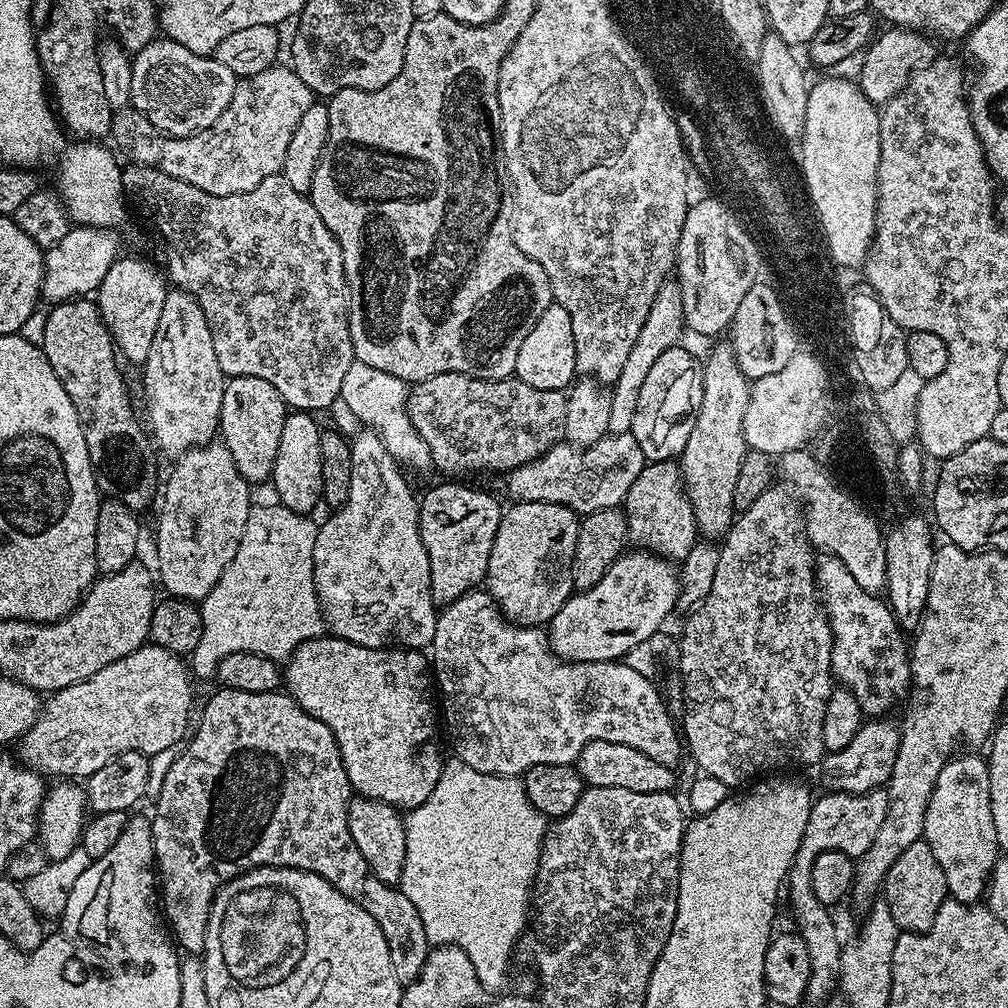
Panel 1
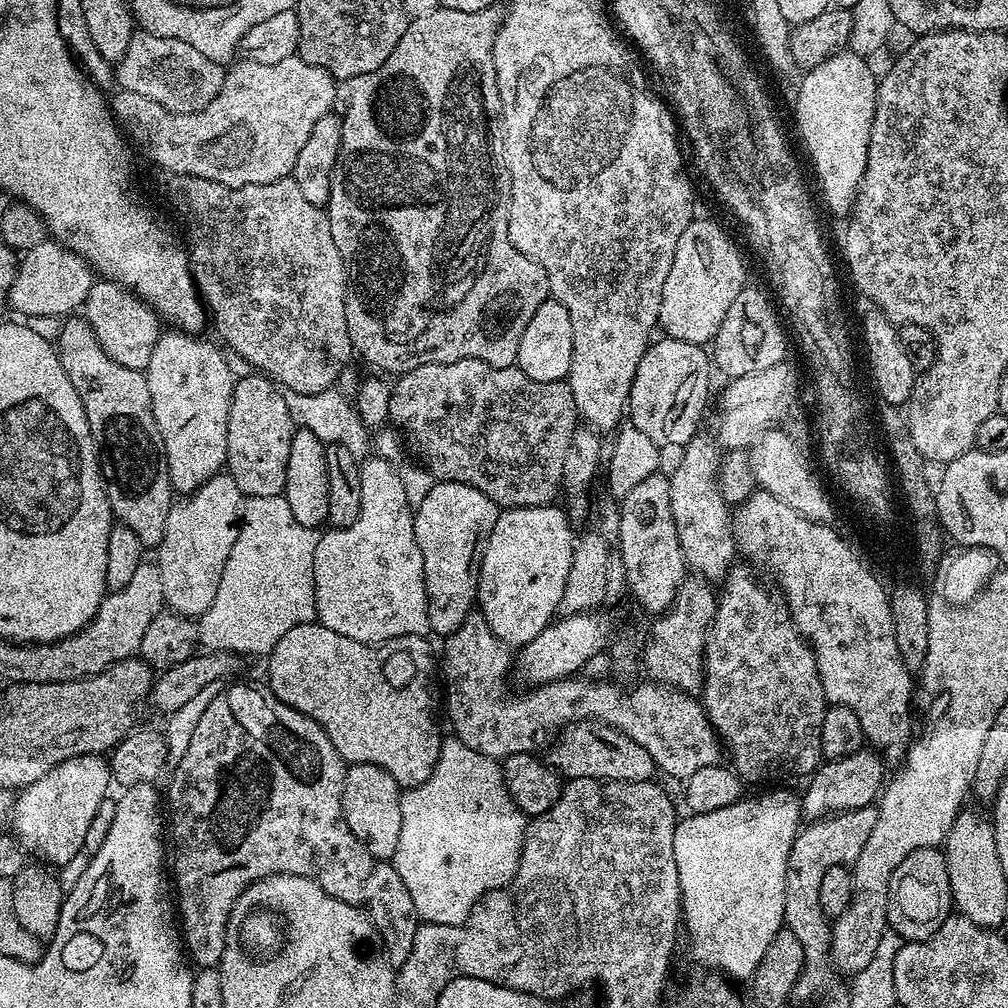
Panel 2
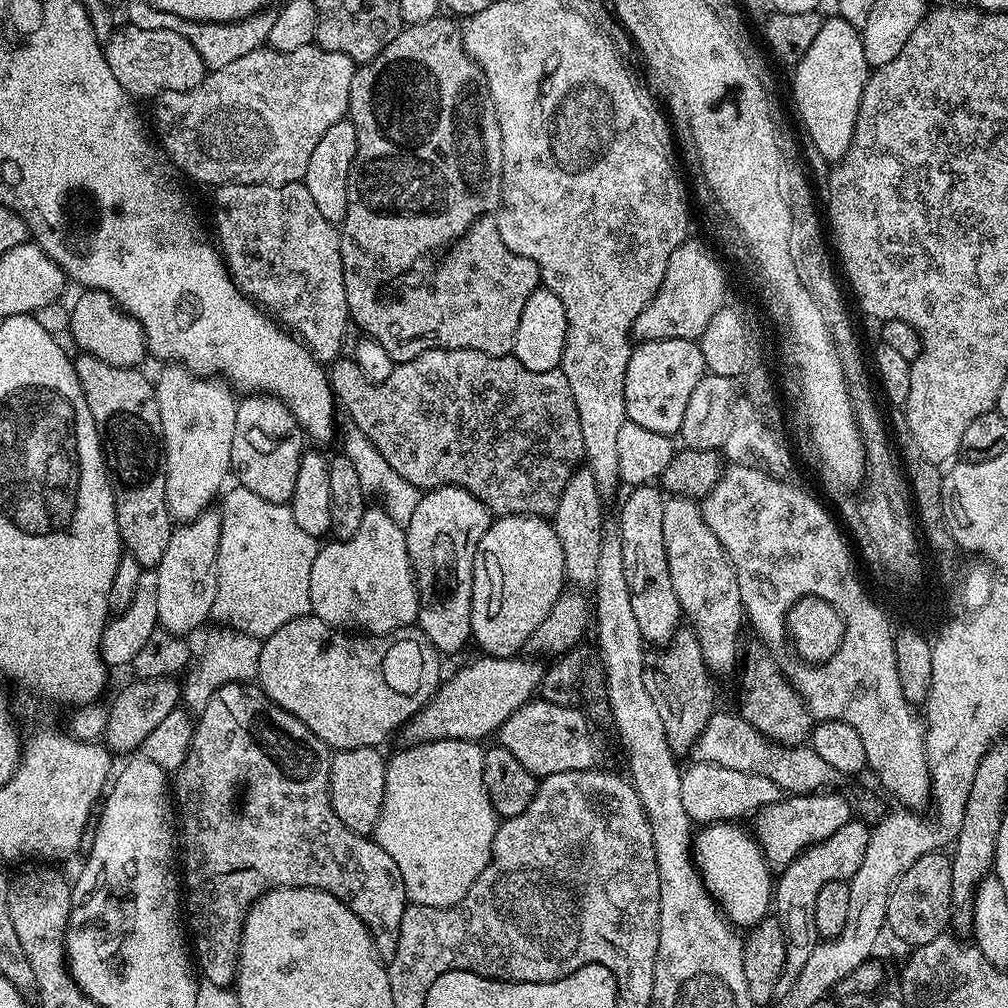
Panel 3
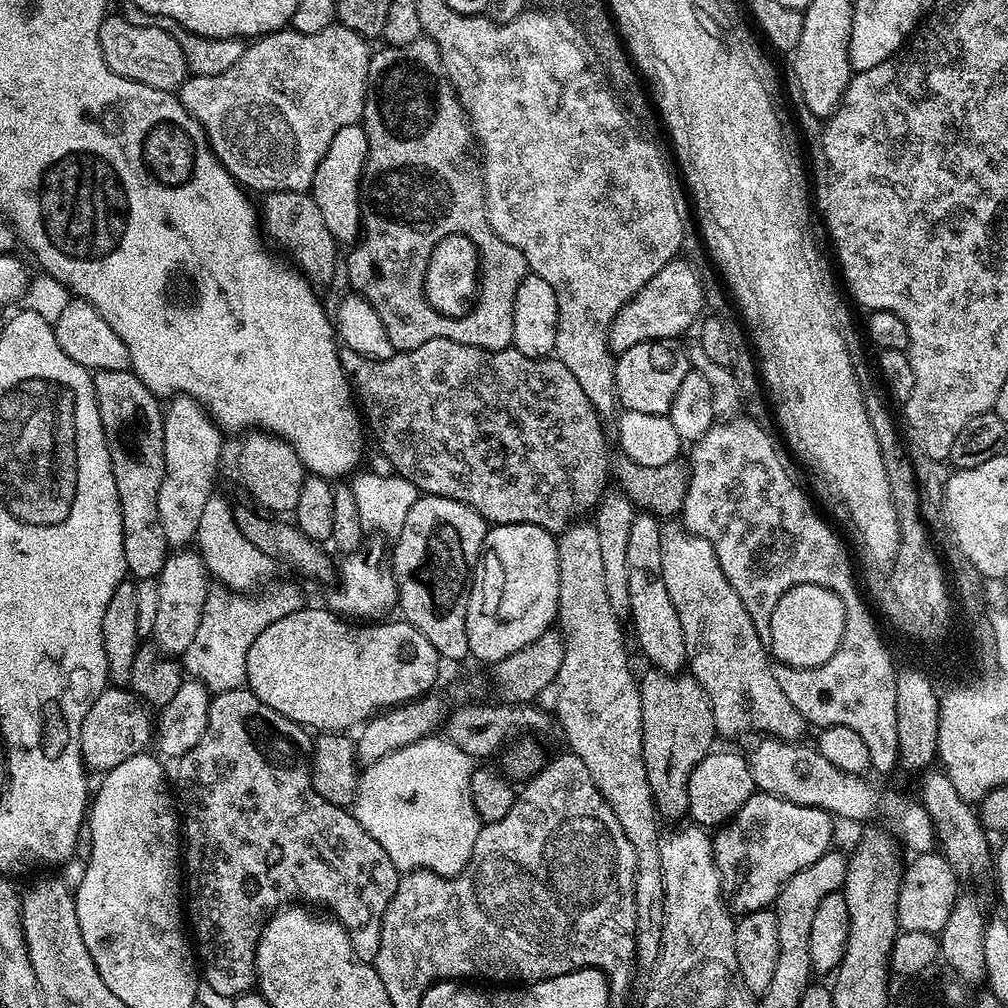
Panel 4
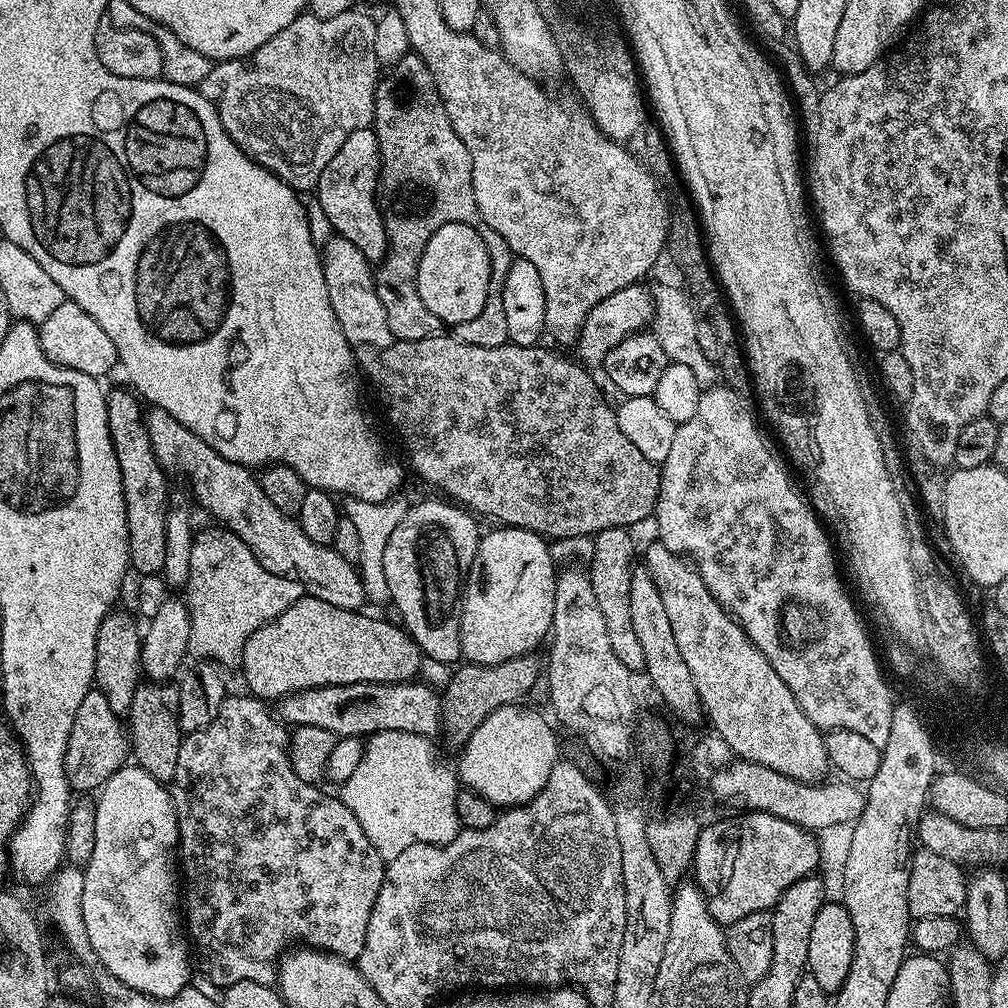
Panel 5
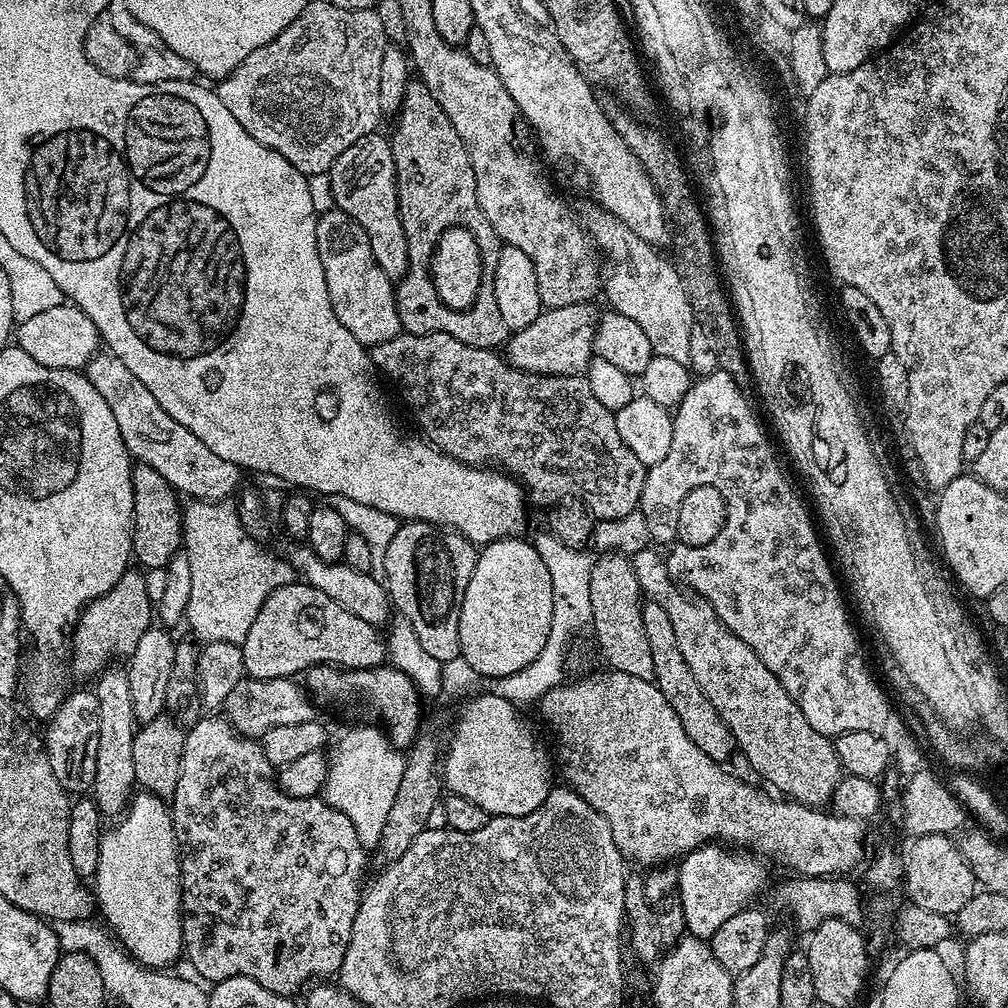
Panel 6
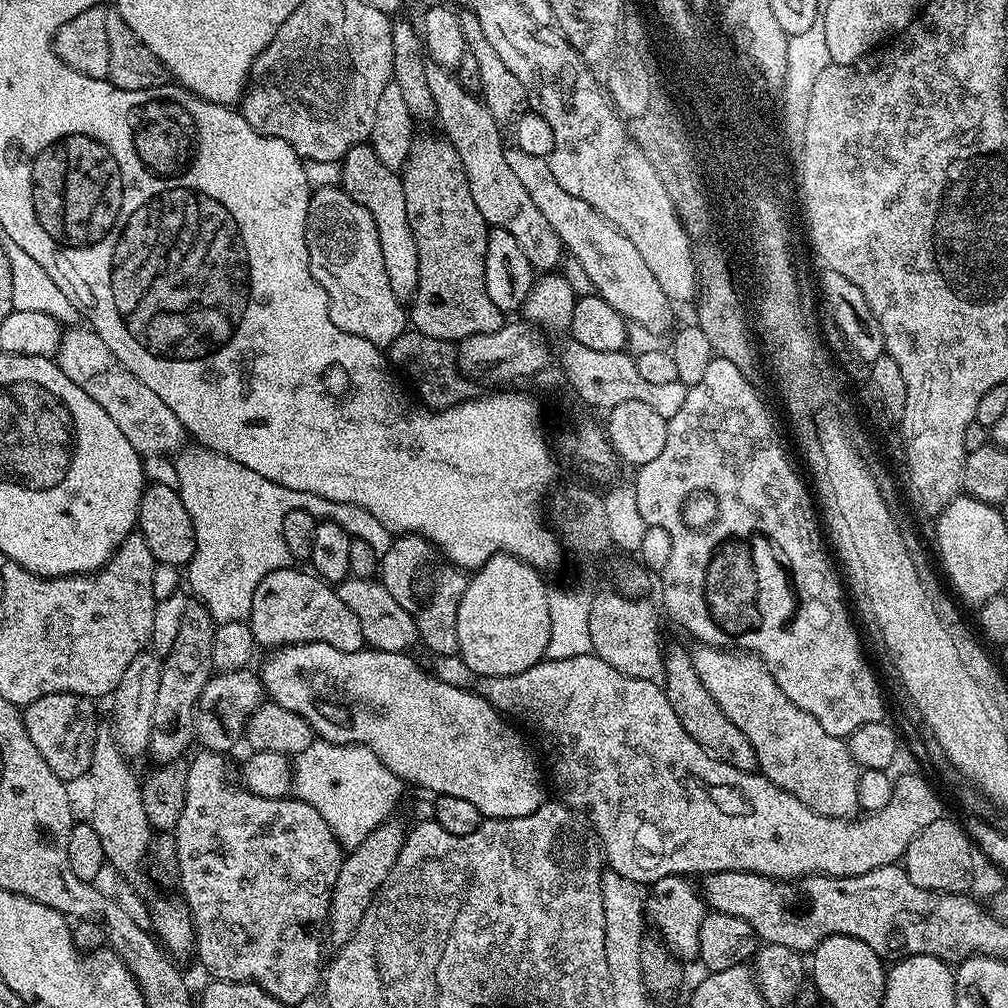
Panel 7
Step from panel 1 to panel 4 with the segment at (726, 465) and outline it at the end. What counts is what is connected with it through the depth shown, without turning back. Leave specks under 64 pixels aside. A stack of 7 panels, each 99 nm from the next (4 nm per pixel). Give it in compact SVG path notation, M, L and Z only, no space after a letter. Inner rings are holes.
M680 522L661 523L660 542L660 577L666 586L666 594L670 594L670 602L674 602L674 610L678 610L678 622L682 622L682 638L686 638L688 655L686 668L710 698L717 733L724 737L736 736L739 732L760 732L756 734L778 740L799 741L803 737L800 735L803 734L804 728L806 729L806 722L802 714L794 710L790 698L782 694L782 686L778 686L778 678L774 678L772 673L773 661L762 639L761 629L754 626L746 606L742 606L742 598L734 594L734 586L730 586L726 574L722 574L722 566L718 566L714 546L710 546L705 536L696 536L689 532Z

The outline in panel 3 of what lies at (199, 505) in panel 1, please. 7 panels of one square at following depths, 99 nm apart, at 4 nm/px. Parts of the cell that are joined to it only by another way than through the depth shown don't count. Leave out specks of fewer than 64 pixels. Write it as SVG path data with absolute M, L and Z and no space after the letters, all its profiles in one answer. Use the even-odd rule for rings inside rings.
M216 510L204 512L188 524L173 527L170 542L166 545L166 554L162 554L162 562L154 571L158 574L158 618L159 627L165 628L179 636L187 637L188 632L209 623L212 607L216 601L216 555L218 554L218 538L220 537L220 513Z

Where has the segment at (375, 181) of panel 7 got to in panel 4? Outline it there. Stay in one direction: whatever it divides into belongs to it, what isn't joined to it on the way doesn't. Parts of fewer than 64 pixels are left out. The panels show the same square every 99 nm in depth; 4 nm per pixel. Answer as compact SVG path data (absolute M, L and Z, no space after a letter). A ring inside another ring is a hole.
M363 123L342 126L334 134L330 148L318 162L318 170L314 170L314 182L310 195L318 202L318 210L322 214L322 222L326 222L326 230L336 239L337 245L351 246L360 238L360 179L364 177L364 163L368 157L368 143Z

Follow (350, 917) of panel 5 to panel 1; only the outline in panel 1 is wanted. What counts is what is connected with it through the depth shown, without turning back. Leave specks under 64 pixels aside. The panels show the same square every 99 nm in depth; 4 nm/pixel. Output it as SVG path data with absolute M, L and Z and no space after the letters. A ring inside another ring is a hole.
M221 687L219 691L209 698L208 705L205 706L204 713L200 716L200 721L197 724L195 721L194 731L179 749L174 766L170 766L170 771L166 774L166 782L162 782L162 794L158 794L154 802L156 816L151 817L152 848L156 852L158 888L162 893L162 915L175 943L183 951L185 948L188 954L203 953L212 899L220 887L228 884L235 876L250 872L254 868L297 868L303 872L318 874L323 880L330 882L330 886L346 894L346 898L358 902L358 906L362 906L362 910L366 910L366 914L370 914L370 918L374 918L374 922L382 926L382 934L386 934L386 942L390 946L390 962L394 966L394 974L400 980L401 985L406 986L411 980L418 978L418 974L422 974L422 966L428 957L430 945L426 938L426 926L422 926L422 918L418 918L418 910L414 910L414 902L410 902L410 898L406 898L406 894L400 891L399 887L378 879L370 870L366 858L362 858L358 846L354 846L354 838L350 838L348 805L354 793L352 784L348 781L346 766L342 762L342 754L334 734L325 724L318 722L318 718L306 714L306 710L302 710L302 706L298 706L298 702L283 691L254 694L246 690L226 687Z

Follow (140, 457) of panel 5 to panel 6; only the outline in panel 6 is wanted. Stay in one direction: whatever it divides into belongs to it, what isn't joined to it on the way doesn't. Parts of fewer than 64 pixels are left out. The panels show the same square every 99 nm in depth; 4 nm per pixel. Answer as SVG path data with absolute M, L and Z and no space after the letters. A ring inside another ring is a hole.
M137 463L132 470L132 485L134 486L134 518L132 519L132 554L141 569L165 568L174 558L174 554L181 551L184 542L184 517L182 515L182 500L176 489L158 474L149 464Z

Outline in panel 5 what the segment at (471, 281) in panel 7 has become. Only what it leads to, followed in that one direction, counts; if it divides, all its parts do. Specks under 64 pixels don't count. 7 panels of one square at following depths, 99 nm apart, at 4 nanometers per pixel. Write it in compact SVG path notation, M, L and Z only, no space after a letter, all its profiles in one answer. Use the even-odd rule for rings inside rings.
M409 54L403 56L401 60L395 61L391 65L392 68L388 73L381 75L376 81L376 97L374 98L374 118L370 125L373 132L375 132L378 138L378 150L380 151L380 187L381 193L388 192L388 204L386 200L386 207L383 209L384 213L384 225L386 226L386 234L388 235L388 253L385 254L383 260L379 261L378 267L375 269L374 275L376 278L376 289L378 290L378 298L382 298L382 310L386 310L386 322L390 326L393 337L396 340L417 340L423 336L430 336L439 333L442 328L437 315L432 314L430 310L426 308L426 305L419 297L418 290L418 266L422 259L423 251L426 249L426 244L430 241L430 236L434 234L436 230L441 229L446 223L465 223L470 226L471 229L478 232L479 237L486 244L486 251L490 258L490 282L489 292L486 294L486 302L483 303L483 309L479 311L479 315L471 319L470 322L464 322L454 328L454 334L462 342L467 344L477 344L478 346L502 346L509 343L508 335L506 334L506 313L504 307L502 307L502 286L504 285L504 279L506 274L510 270L512 261L514 259L514 253L508 248L508 244L498 235L494 230L490 230L490 226L486 226L486 222L482 218L482 214L478 210L478 206L474 202L474 190L472 189L472 163L470 162L470 150L466 150L466 146L462 142L462 138L458 138L458 134L454 130L454 126L450 126L450 118L446 114L446 106L442 102L442 98L438 94L438 86L434 86L434 74L430 74L430 66L426 66L426 62L422 62L422 58L415 54Z

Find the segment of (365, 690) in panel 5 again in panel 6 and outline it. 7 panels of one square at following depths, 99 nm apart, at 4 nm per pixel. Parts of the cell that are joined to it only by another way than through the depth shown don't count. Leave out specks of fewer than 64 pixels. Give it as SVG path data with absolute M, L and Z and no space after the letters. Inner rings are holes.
M245 678L230 690L228 702L226 705L226 719L241 736L249 738L260 738L266 730L274 726L298 726L298 722L310 722L317 719L317 705L314 703L311 695L303 687L296 685L297 681L292 678L270 678L269 680L254 680Z

